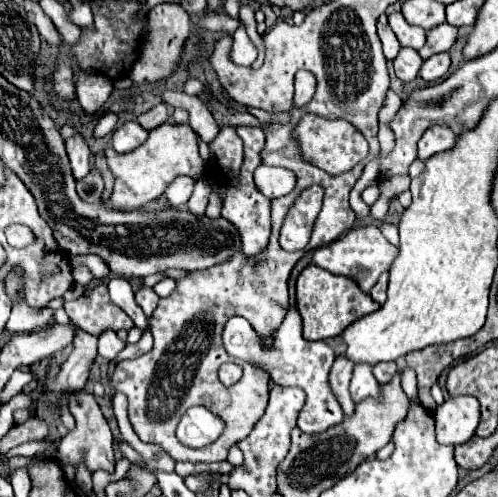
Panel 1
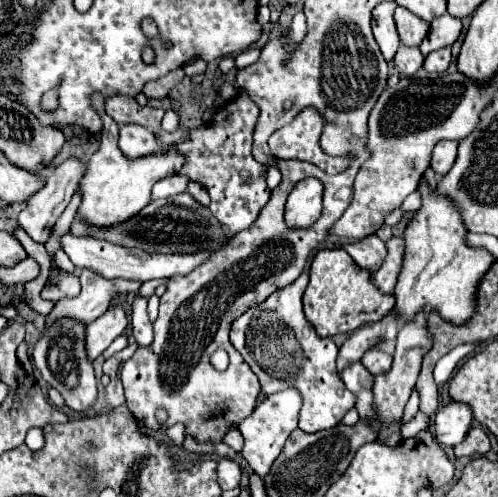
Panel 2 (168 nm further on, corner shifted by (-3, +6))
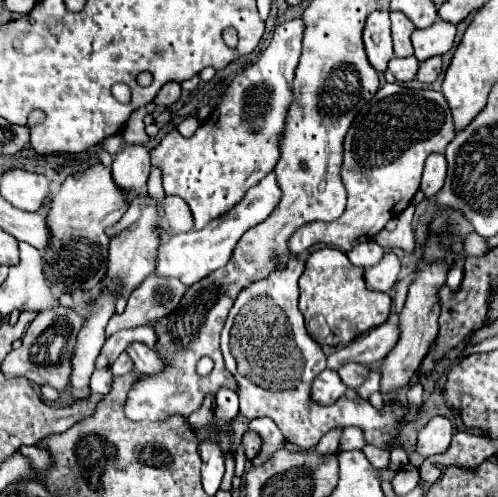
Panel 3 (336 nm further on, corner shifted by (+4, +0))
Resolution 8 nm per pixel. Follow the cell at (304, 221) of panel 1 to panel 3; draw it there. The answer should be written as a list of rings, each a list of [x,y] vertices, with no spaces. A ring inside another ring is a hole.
[[[394,82],[384,84],[374,98],[360,108],[360,114],[356,114],[346,138],[344,138],[344,188],[346,188],[346,210],[344,214],[334,222],[308,222],[292,238],[288,240],[290,250],[294,254],[302,254],[308,248],[316,244],[326,244],[332,248],[338,248],[342,252],[348,252],[360,242],[366,242],[374,238],[390,218],[398,216],[414,198],[414,194],[420,188],[422,168],[424,160],[432,152],[444,152],[448,142],[456,136],[454,132],[454,120],[450,114],[450,108],[442,96],[442,92],[434,90],[406,90],[406,86]]]

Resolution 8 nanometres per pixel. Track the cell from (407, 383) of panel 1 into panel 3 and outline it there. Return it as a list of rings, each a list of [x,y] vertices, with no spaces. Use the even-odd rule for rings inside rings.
[[[398,442],[398,444],[394,446],[394,450],[392,450],[392,454],[390,454],[390,464],[388,464],[388,468],[398,472],[398,470],[402,470],[406,464],[408,464],[406,450],[404,450],[404,448],[402,448],[402,444]]]

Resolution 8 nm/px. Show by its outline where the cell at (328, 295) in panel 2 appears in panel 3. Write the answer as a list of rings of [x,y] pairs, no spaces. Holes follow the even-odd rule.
[[[320,248],[308,256],[306,270],[300,276],[300,304],[298,304],[298,308],[304,314],[306,328],[308,328],[310,336],[320,346],[346,346],[348,342],[352,342],[360,334],[380,326],[390,314],[390,304],[392,304],[392,298],[388,294],[372,292],[366,288],[364,270],[352,266],[344,252],[340,252],[336,248]]]

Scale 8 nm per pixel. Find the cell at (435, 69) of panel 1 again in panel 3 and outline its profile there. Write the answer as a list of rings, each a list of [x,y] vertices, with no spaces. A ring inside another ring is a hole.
[[[434,56],[434,58],[428,58],[428,60],[424,60],[420,64],[416,78],[420,82],[424,82],[424,84],[432,84],[438,78],[440,70],[442,70],[442,58],[440,56]]]

